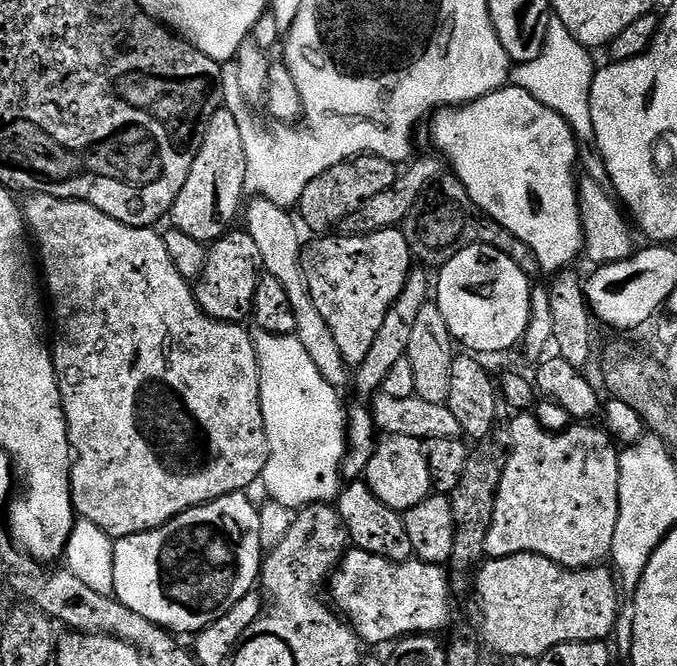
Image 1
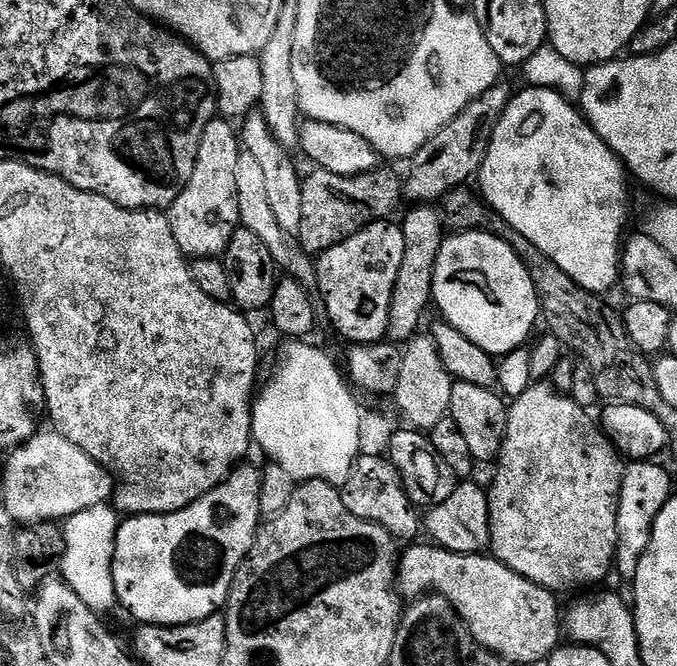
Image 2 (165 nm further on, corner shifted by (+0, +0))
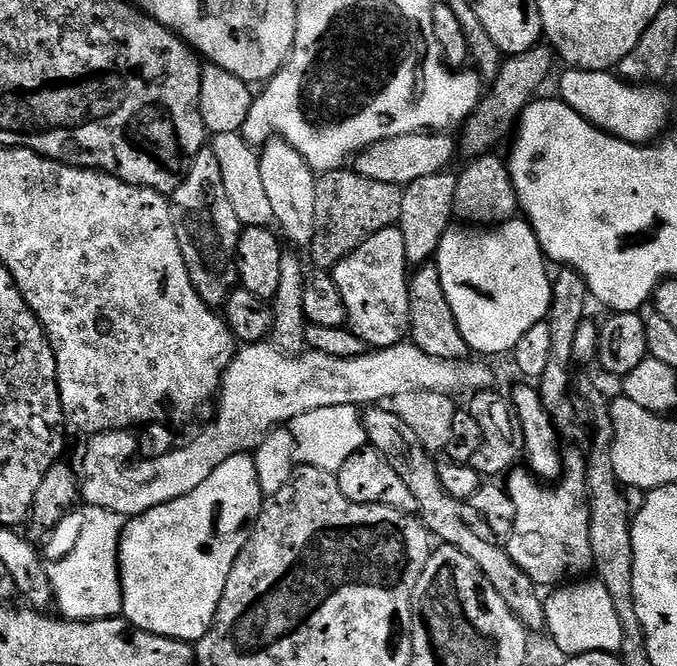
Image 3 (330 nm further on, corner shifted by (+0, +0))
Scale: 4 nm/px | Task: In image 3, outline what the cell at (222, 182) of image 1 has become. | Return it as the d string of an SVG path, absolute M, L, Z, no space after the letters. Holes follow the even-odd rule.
M205 146L194 158L188 171L188 177L178 186L178 190L170 197L174 230L178 234L178 246L182 250L182 258L186 262L186 270L190 274L190 282L194 282L194 290L198 290L198 298L211 308L219 309L228 301L228 295L237 287L236 251L242 225L238 214L234 214L234 206L230 206L230 197L226 195L226 186L222 183L222 168L218 166L218 158L214 158L211 147Z

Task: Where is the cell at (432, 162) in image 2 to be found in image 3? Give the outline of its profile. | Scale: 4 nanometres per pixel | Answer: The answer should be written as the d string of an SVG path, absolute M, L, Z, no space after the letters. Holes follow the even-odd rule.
M537 46L517 56L507 57L501 63L498 78L491 81L489 88L492 89L489 92L487 89L479 106L462 125L464 137L459 137L458 148L463 155L465 152L468 158L475 158L497 151L496 147L503 142L504 135L513 131L525 106L537 99L539 92L536 91L547 82L548 75L552 72L552 60L554 61L554 53L551 47Z

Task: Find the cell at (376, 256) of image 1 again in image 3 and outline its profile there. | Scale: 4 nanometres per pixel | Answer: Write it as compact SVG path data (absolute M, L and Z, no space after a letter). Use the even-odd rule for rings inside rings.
M398 226L378 230L378 234L366 238L366 242L342 258L331 273L346 306L346 326L362 338L365 346L379 350L409 339L412 331L408 293L410 265L406 258L406 238L402 238L402 230Z

